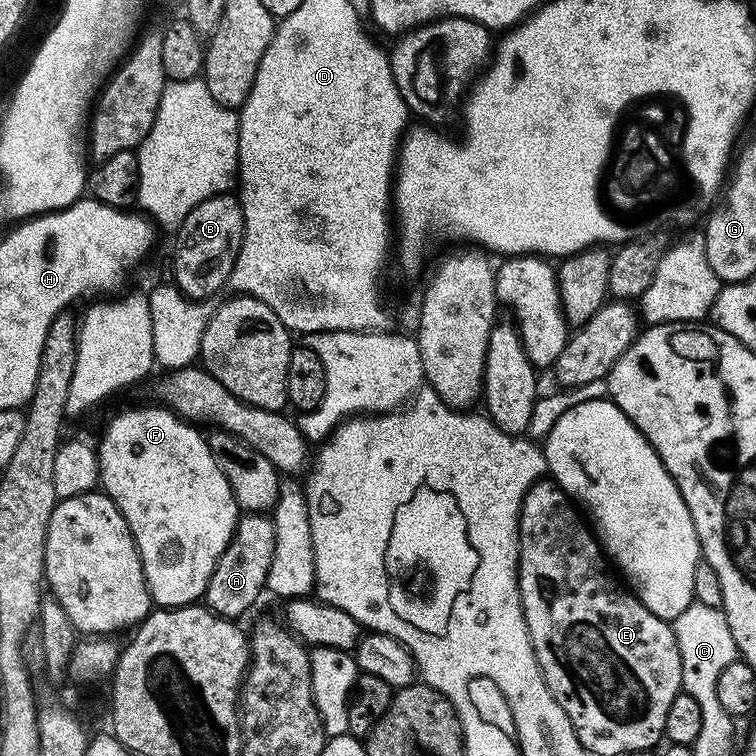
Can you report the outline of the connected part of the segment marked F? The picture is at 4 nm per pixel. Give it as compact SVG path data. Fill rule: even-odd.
M163 406L156 408L128 408L120 412L104 428L104 437L98 443L98 455L100 457L100 482L99 487L104 495L110 497L118 506L122 518L132 531L132 537L136 543L136 549L140 555L140 561L144 567L144 577L148 583L148 593L152 596L153 605L162 608L182 608L185 604L195 604L203 597L206 586L210 582L210 574L214 574L214 566L218 558L226 550L226 546L236 533L238 509L236 499L230 490L230 482L226 482L226 474L218 470L218 462L214 462L214 454L210 454L205 433L199 427L193 426L186 420L180 419L176 413Z

